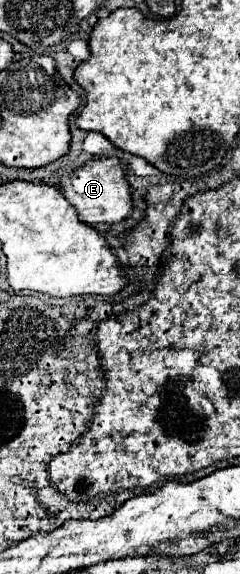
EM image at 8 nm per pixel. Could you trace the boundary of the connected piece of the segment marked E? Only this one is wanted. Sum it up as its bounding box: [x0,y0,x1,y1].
[61,158,133,224]

